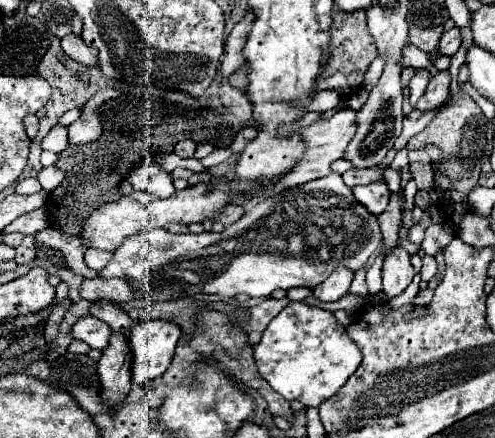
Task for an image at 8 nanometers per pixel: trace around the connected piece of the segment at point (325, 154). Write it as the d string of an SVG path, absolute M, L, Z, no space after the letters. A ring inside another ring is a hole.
M341 109L329 121L317 121L317 123L305 127L303 129L303 141L307 141L307 153L303 153L303 161L299 161L299 165L295 165L295 169L291 169L291 173L287 173L285 177L275 181L275 185L271 185L271 187L267 185L267 189L247 189L247 193L243 193L243 195L249 195L249 197L277 195L285 189L291 189L291 187L303 185L307 181L329 175L331 163L337 161L339 157L343 157L343 151L347 149L351 137L355 135L355 129L357 129L357 125L355 125L355 111L353 109Z

